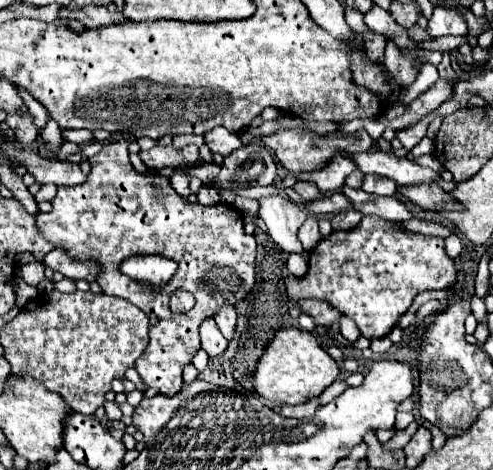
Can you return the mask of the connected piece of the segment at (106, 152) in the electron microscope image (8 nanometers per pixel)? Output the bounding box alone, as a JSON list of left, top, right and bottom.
[37,141,255,395]

